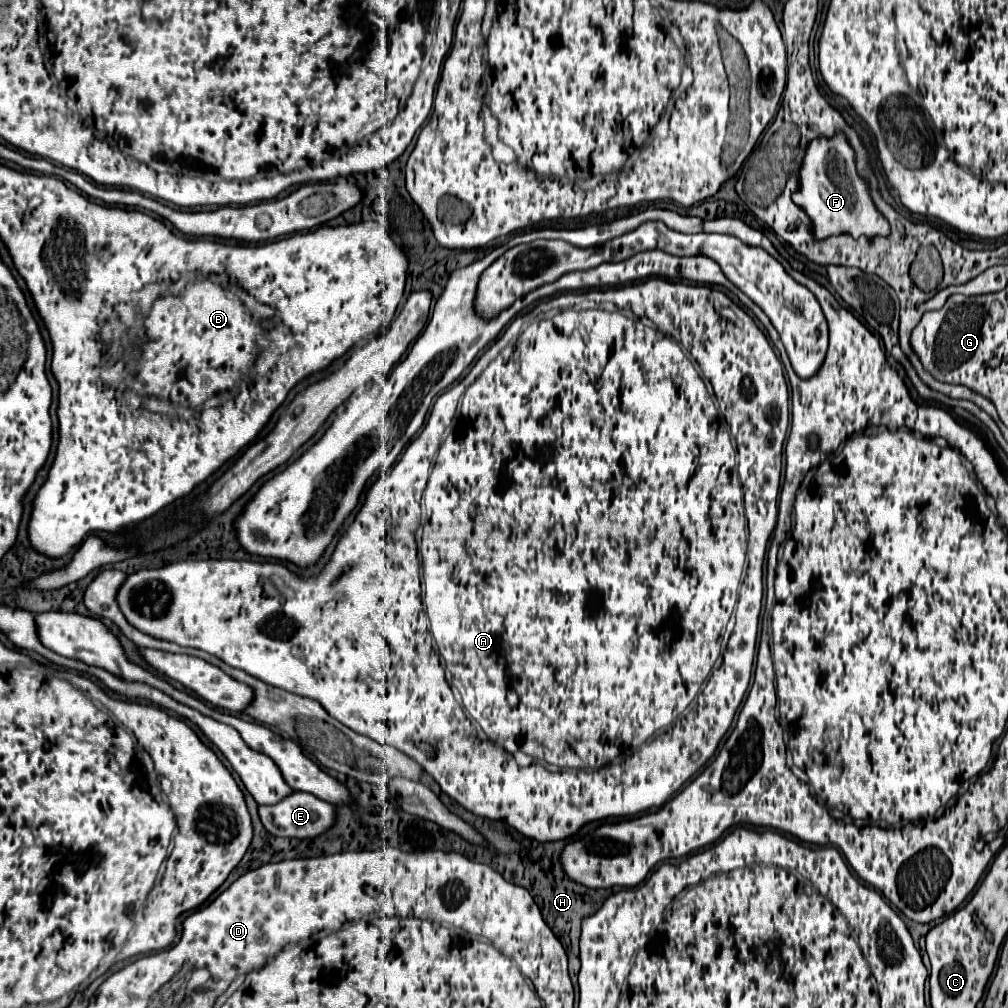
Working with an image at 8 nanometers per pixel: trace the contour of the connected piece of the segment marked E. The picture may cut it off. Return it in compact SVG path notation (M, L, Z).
M292 792L272 806L258 806L258 814L270 834L286 838L312 838L334 822L334 806L308 792Z

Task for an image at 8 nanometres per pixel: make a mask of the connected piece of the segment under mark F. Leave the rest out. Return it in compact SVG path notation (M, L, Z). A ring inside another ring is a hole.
M836 134L836 138L830 140L812 140L804 156L800 176L800 190L794 194L794 202L798 206L804 206L804 210L812 218L816 238L828 238L840 232L850 232L854 238L862 234L888 236L890 226L872 204L862 178L856 176L854 150L846 142L844 134Z

